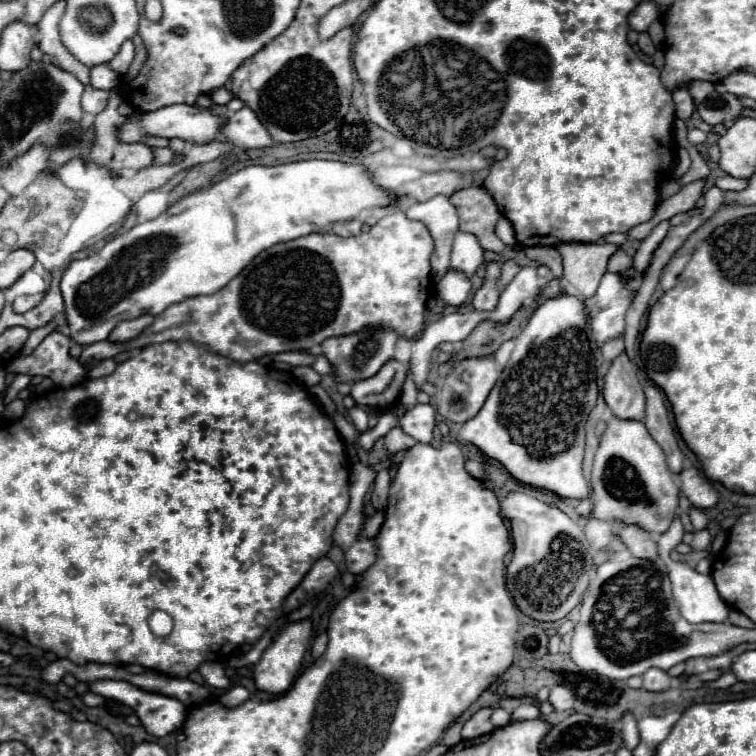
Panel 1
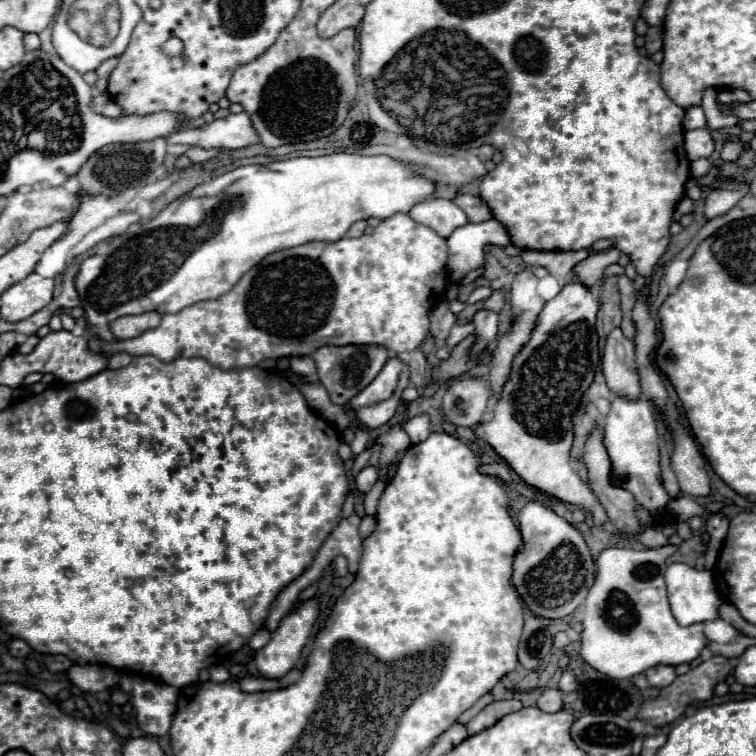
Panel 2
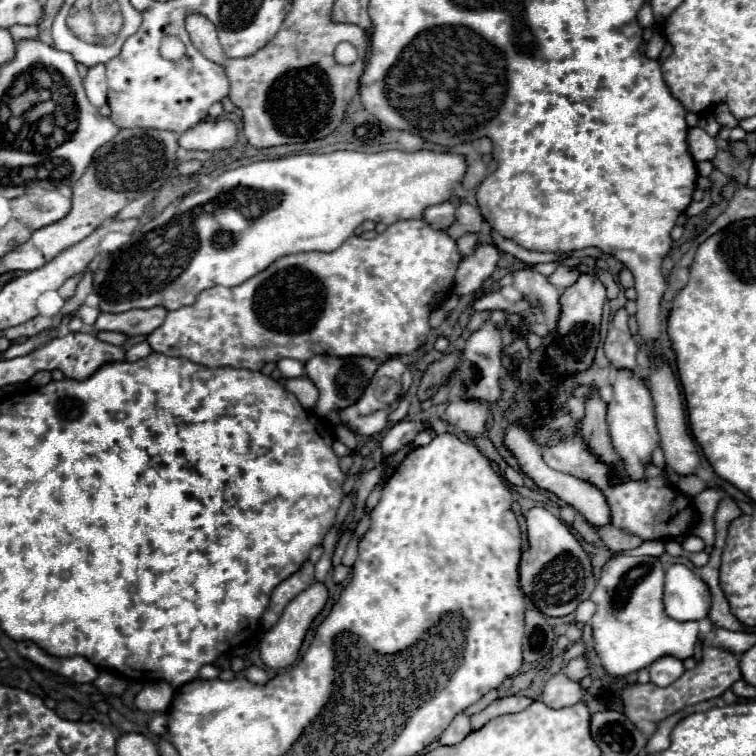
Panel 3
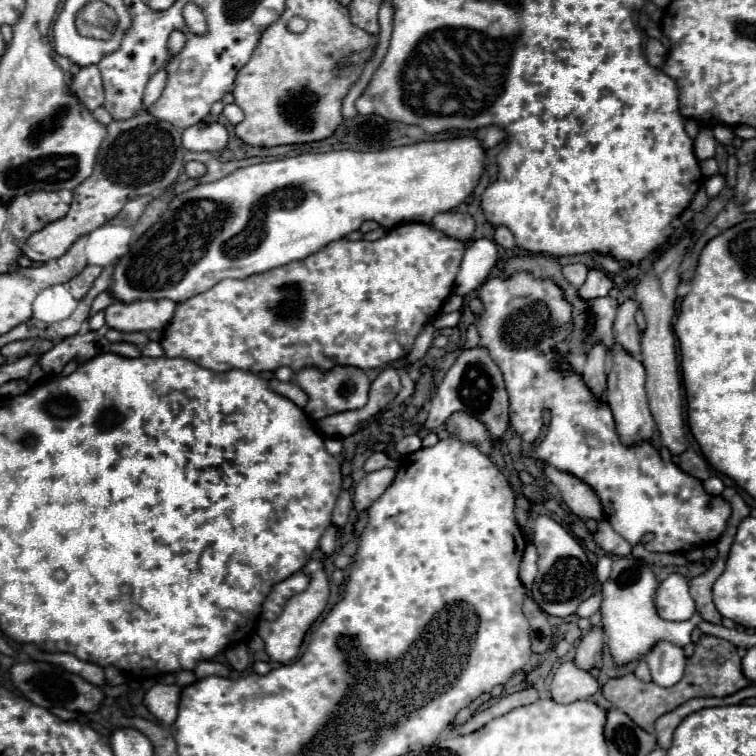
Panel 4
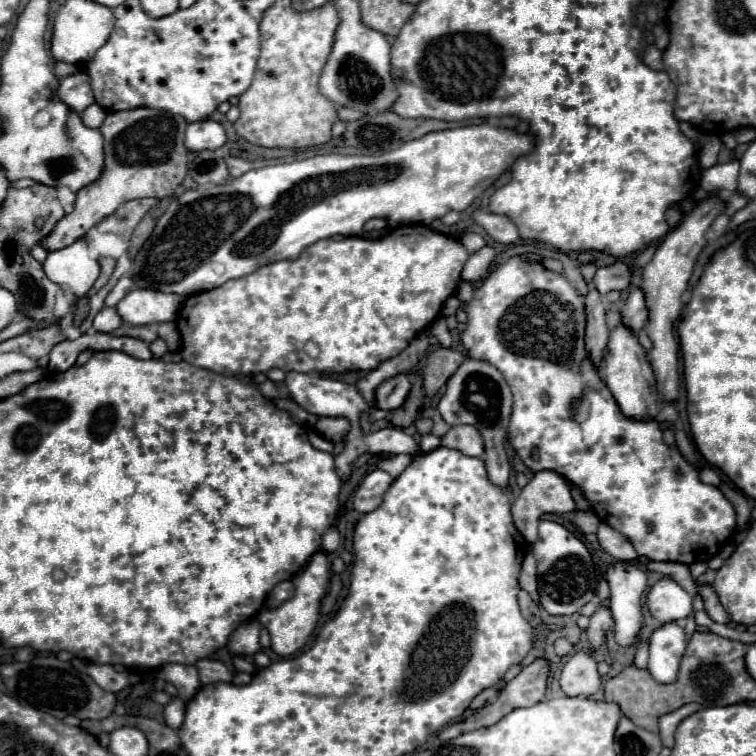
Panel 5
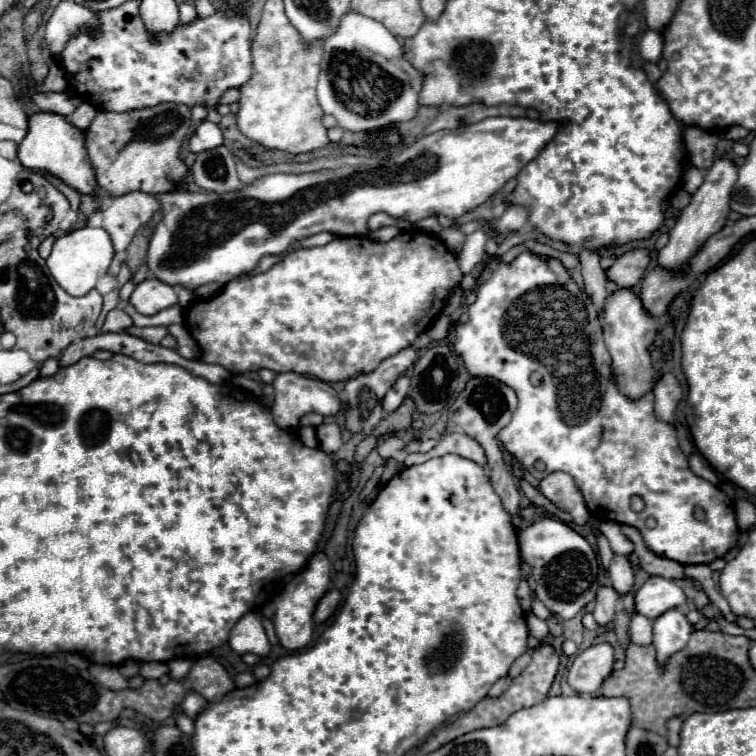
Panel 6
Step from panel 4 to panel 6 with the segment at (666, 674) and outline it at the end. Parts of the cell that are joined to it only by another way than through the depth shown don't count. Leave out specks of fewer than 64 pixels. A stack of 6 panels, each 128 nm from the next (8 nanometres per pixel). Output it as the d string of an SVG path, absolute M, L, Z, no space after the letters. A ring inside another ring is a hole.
M672 608L664 612L662 616L658 616L654 620L654 642L652 644L656 648L660 664L664 664L664 660L668 660L668 656L672 656L674 652L682 650L688 644L688 638L692 632L694 628L688 622L682 608Z

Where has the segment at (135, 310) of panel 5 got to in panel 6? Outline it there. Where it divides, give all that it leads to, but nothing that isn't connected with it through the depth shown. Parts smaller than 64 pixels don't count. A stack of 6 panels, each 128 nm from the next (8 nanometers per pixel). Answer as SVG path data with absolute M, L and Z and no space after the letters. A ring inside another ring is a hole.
M150 278L150 280L144 280L140 282L132 296L130 296L130 304L140 312L140 314L156 314L164 308L170 308L174 304L178 304L178 296L176 296L176 290L174 286L170 284L164 284L156 278Z

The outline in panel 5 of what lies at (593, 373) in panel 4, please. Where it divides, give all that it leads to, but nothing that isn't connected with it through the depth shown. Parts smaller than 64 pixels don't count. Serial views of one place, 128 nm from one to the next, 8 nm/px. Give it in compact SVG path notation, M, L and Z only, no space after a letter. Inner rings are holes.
M592 286L586 294L586 312L588 312L588 352L592 352L592 360L600 366L602 352L608 342L608 326L606 326L606 310L608 304L602 300L602 294Z

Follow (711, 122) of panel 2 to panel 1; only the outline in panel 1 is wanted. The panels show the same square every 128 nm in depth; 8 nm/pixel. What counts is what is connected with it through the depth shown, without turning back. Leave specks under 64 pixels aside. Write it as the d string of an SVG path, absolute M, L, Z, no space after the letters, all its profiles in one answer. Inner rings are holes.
M692 82L692 84L688 86L688 92L692 94L694 102L698 102L698 104L700 104L712 90L714 90L714 84L712 84L712 82Z

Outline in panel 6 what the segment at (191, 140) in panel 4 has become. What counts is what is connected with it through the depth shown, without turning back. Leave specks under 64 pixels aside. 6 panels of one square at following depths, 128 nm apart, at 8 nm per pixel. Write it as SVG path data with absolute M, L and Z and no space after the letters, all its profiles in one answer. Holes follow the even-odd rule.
M204 120L198 124L194 136L190 138L190 152L198 154L198 152L204 152L204 150L212 150L212 148L218 148L222 144L222 132L216 124Z

